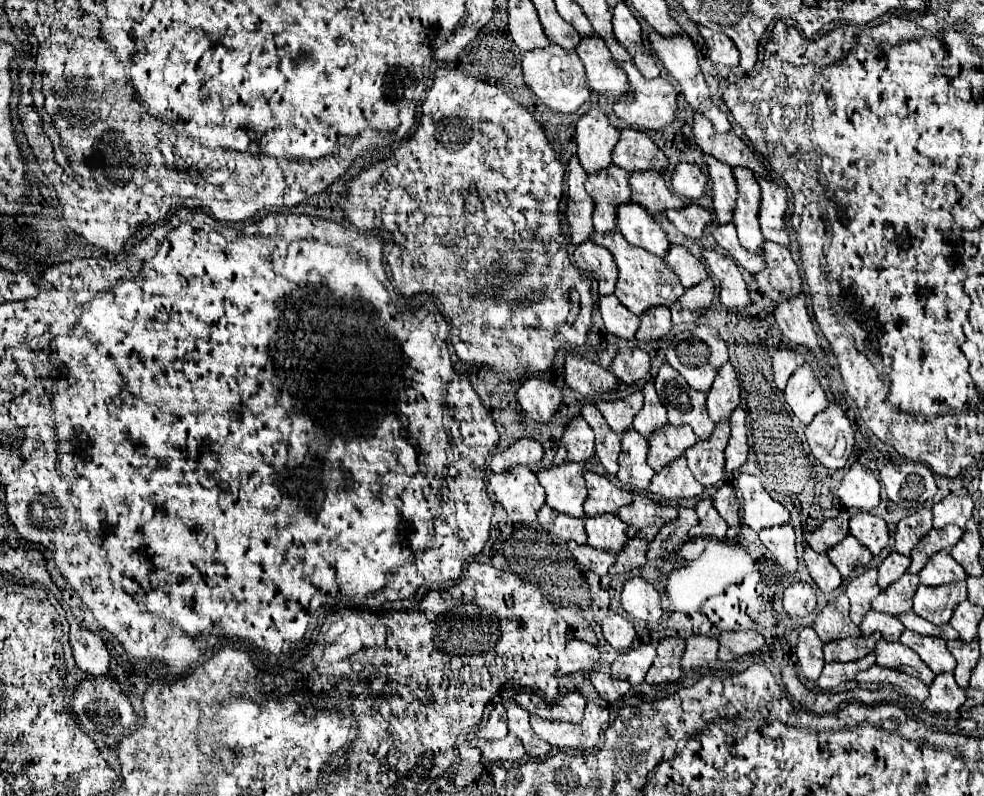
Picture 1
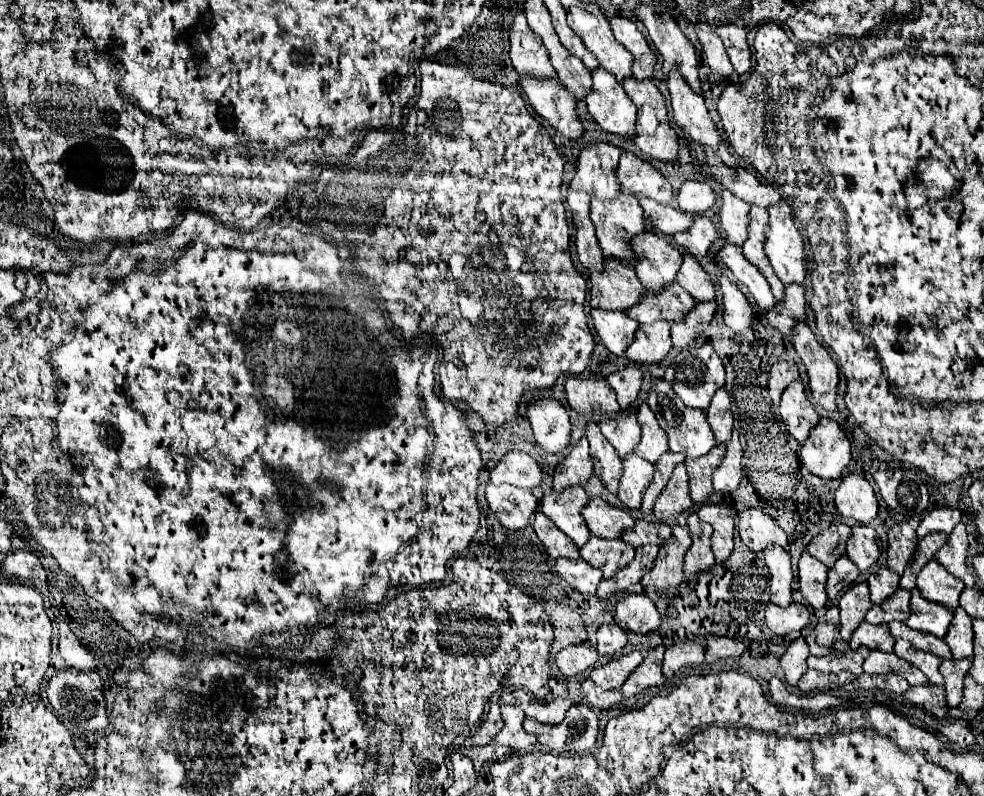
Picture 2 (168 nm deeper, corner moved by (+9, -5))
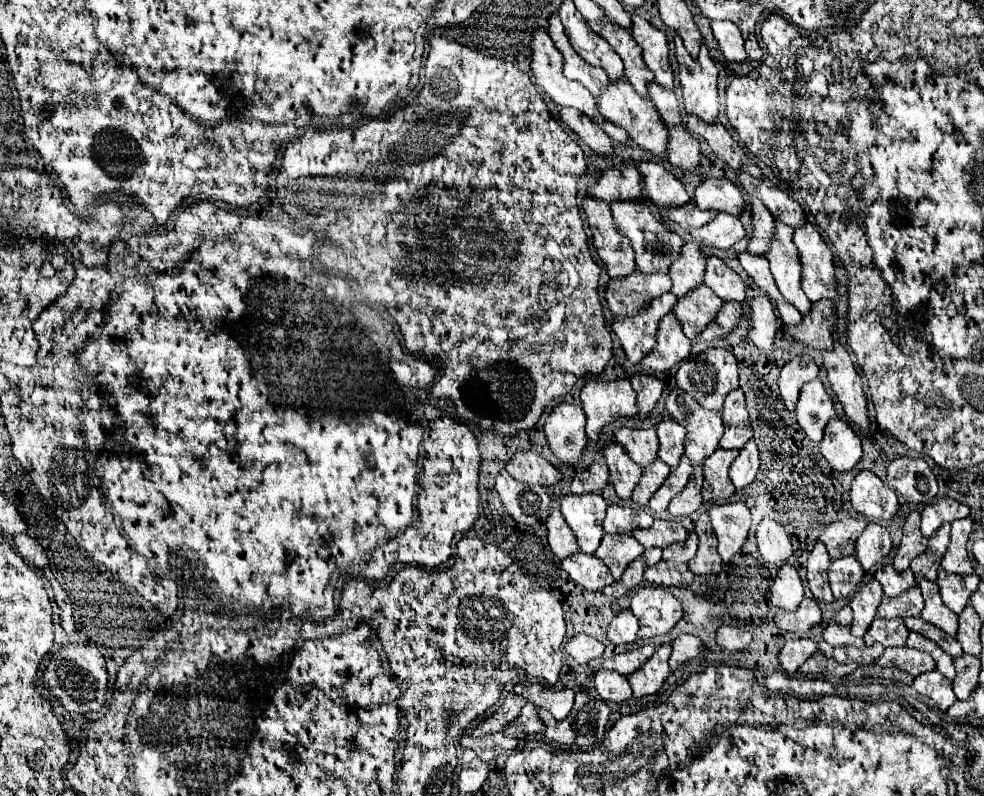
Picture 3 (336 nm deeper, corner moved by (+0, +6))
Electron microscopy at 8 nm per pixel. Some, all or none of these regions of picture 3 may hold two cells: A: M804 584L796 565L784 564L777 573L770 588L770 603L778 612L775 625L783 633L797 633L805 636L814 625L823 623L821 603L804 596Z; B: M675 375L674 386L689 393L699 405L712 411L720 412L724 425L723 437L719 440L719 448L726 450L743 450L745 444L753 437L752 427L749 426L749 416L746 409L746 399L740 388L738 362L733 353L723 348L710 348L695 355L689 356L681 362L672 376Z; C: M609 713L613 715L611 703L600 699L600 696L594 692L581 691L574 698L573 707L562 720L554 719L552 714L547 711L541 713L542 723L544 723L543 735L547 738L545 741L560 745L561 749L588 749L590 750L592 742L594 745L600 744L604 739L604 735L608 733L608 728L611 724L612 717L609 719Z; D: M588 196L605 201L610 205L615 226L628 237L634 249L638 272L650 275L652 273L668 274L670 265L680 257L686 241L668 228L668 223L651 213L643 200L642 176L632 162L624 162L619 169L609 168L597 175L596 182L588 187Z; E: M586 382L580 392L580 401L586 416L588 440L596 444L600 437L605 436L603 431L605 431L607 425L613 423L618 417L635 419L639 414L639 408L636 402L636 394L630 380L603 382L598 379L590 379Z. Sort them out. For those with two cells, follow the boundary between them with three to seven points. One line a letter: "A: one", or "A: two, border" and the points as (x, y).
A: two, border (804, 596), (798, 607), (794, 610), (778, 610)
B: two, border (739, 388), (733, 389), (724, 398), (720, 412)
C: one
D: two, border (642, 200), (618, 200), (610, 205)
E: one

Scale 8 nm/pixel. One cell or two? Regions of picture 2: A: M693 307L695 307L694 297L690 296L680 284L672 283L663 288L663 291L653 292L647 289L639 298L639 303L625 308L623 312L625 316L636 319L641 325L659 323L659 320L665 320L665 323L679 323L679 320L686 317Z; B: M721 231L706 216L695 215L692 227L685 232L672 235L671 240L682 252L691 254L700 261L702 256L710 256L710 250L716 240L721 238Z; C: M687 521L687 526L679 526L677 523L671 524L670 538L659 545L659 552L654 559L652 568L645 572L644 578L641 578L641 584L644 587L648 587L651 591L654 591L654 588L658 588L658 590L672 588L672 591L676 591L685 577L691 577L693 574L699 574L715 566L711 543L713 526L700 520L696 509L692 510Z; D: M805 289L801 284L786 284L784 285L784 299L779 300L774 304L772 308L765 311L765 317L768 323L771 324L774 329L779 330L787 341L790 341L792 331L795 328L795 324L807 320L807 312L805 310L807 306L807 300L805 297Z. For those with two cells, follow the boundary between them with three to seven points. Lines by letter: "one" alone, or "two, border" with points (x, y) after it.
A: one
B: one
C: two, border (687, 526), (691, 536), (691, 544), (684, 555), (682, 568), (685, 576)
D: one

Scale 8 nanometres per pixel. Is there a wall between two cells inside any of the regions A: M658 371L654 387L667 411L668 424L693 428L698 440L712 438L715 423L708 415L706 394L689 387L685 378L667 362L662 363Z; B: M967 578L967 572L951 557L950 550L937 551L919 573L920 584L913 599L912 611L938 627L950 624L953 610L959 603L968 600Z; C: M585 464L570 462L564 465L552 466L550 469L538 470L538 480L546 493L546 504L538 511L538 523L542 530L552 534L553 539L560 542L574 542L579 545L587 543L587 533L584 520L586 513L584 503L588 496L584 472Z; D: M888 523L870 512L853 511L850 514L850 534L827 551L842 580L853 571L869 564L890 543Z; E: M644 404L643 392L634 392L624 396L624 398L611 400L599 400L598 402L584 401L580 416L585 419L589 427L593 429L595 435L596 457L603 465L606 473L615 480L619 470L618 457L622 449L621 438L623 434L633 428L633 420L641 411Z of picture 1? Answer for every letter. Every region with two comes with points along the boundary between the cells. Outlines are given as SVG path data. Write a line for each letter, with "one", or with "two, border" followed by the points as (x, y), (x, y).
A: one
B: two, border (965, 582), (950, 582), (938, 586), (920, 584)
C: two, border (545, 504), (554, 510), (583, 520)
D: two, border (849, 534), (861, 544), (873, 556)
E: two, border (596, 402), (595, 406), (609, 428), (616, 434), (621, 435)

